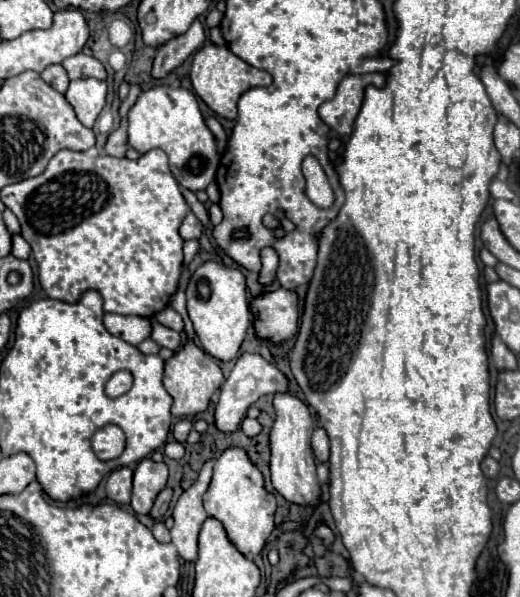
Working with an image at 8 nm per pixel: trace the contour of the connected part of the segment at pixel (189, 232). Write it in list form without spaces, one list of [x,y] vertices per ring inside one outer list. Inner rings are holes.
[[[188,213],[186,219],[182,221],[180,237],[182,237],[184,241],[188,241],[188,239],[198,239],[200,233],[202,233],[202,223],[194,217],[194,213]]]

